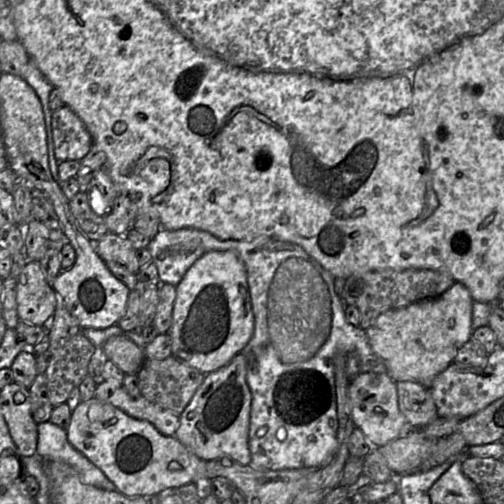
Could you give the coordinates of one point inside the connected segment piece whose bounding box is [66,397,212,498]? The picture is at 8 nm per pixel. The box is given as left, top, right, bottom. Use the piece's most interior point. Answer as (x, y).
(140, 461)

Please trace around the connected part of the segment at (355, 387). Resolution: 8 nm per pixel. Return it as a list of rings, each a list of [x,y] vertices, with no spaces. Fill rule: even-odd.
[[[359,373],[349,382],[348,396],[355,427],[359,428],[367,440],[375,447],[383,447],[415,429],[407,423],[406,418],[399,410],[396,382],[392,380],[387,373]]]

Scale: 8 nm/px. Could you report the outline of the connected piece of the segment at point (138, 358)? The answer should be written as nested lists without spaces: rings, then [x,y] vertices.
[[[111,336],[102,346],[107,360],[114,363],[124,374],[137,374],[146,357],[143,348],[126,336]]]

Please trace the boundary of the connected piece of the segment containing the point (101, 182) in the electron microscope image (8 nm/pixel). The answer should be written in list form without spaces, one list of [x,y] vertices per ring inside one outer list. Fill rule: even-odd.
[[[104,168],[92,172],[87,194],[91,209],[102,217],[110,213],[115,199],[119,196],[110,175]]]

